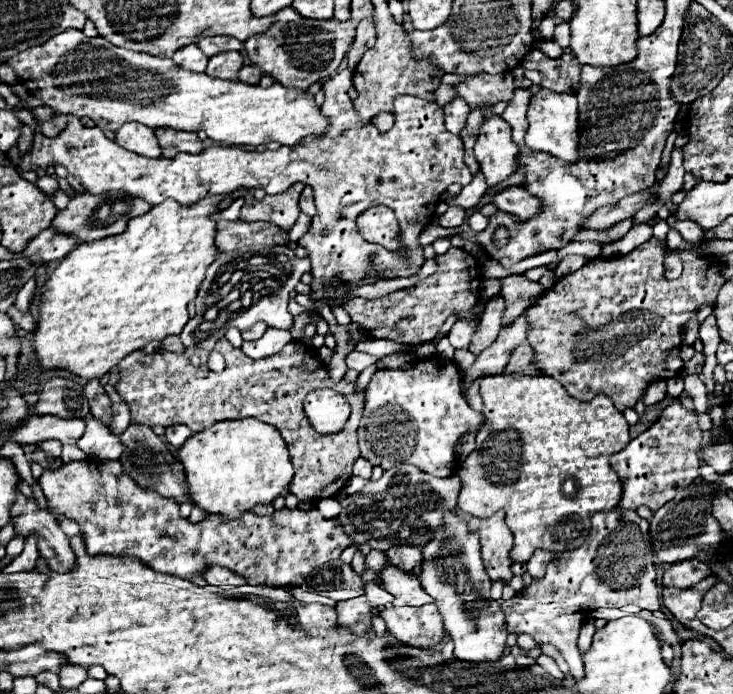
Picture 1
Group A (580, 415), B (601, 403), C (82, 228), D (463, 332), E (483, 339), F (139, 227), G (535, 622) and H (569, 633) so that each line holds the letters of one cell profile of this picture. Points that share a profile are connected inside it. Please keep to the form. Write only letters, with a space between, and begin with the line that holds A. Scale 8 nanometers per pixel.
A B
C
D
E
F
G H

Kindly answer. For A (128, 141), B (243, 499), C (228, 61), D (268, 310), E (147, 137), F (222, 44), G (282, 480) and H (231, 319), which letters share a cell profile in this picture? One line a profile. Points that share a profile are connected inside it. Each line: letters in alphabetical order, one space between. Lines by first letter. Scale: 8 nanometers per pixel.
A E
B G
C
D H
F

